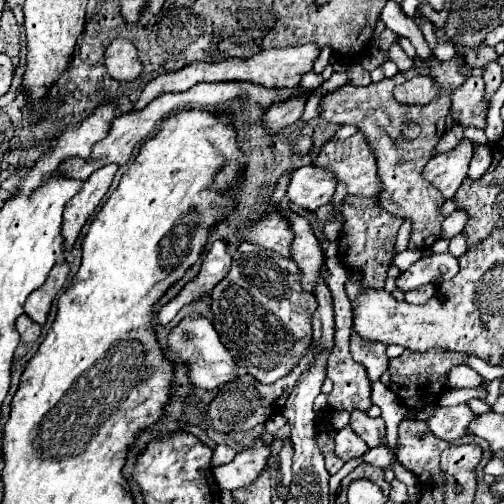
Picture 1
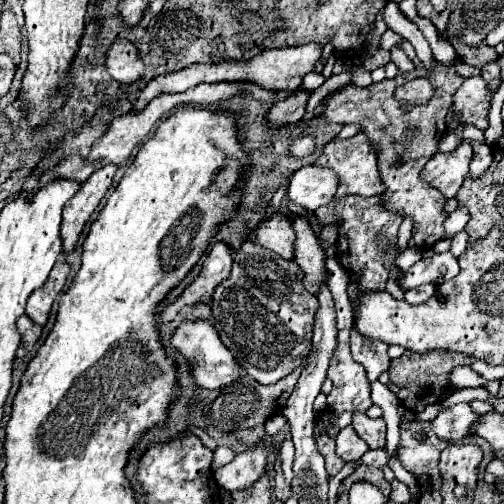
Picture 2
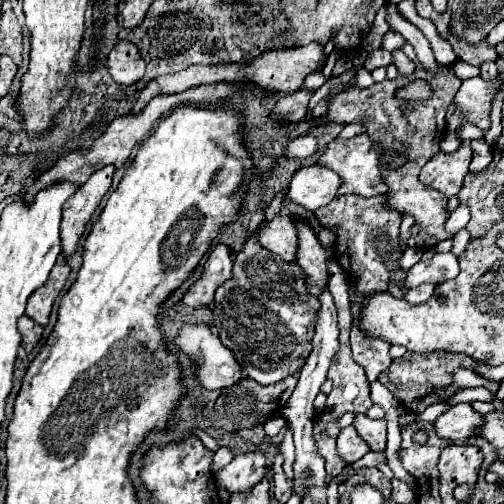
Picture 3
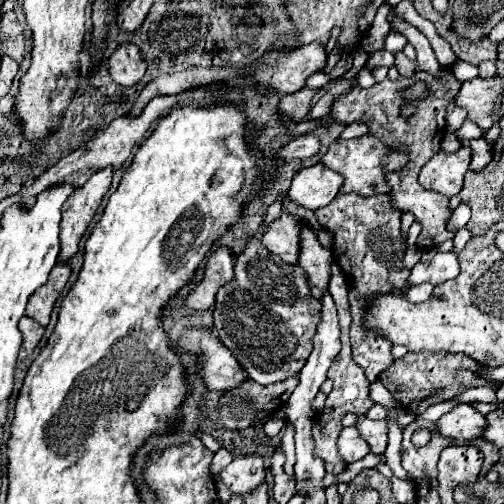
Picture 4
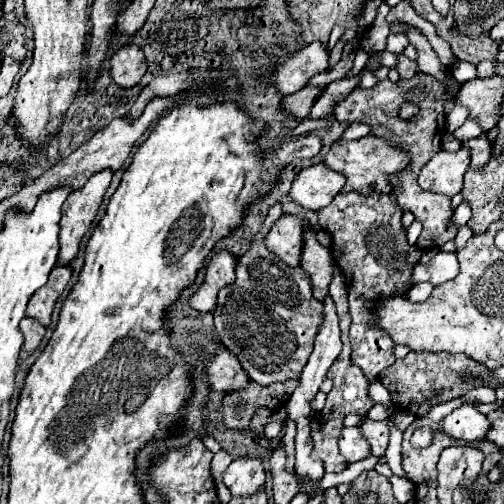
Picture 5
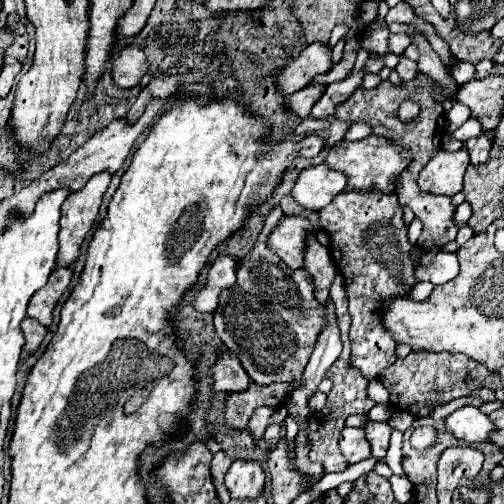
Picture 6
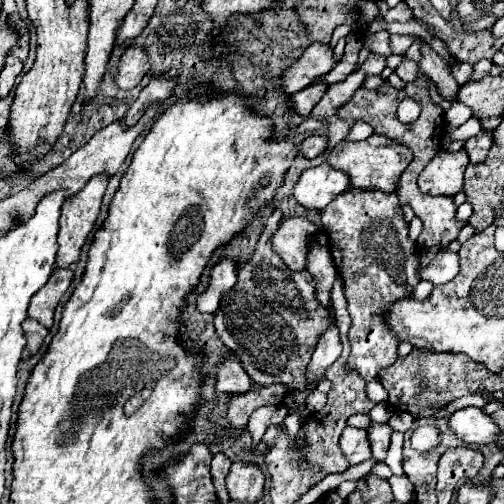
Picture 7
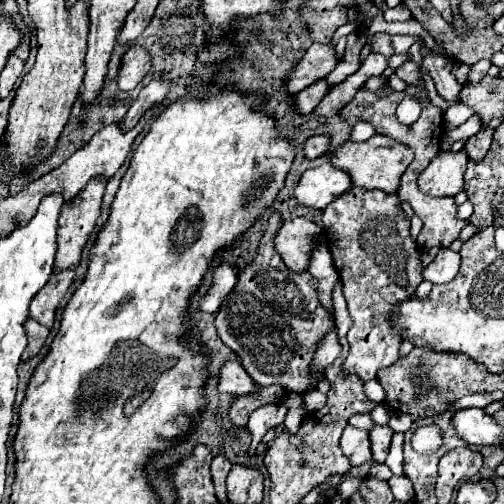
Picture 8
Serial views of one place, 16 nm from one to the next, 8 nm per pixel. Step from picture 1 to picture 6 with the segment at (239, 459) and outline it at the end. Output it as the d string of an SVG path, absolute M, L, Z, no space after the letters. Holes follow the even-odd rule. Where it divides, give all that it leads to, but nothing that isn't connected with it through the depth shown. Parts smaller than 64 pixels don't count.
M236 460L224 474L232 498L254 498L264 488L264 470L258 460Z

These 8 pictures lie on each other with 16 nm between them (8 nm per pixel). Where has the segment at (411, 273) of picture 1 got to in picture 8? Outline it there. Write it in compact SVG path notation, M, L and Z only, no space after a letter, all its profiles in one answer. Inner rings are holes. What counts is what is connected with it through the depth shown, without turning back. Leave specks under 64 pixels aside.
M440 250L436 258L426 268L422 268L422 276L432 284L444 284L458 274L458 268L460 268L460 254L452 250Z

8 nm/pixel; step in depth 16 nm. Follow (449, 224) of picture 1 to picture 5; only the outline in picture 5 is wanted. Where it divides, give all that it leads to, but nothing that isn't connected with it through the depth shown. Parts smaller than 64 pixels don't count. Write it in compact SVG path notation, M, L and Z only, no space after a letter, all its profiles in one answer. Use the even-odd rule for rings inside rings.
M460 204L456 210L454 210L454 214L452 214L452 226L454 228L462 228L462 226L466 226L466 222L470 220L470 208L468 208L468 204Z

